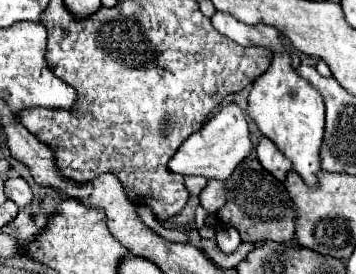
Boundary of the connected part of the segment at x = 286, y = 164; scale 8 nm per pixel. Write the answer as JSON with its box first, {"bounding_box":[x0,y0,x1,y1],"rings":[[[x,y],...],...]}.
{"bounding_box":[255,136,291,182],"rings":[[[265,136],[259,138],[259,144],[255,146],[255,152],[257,152],[257,158],[263,164],[263,168],[267,168],[275,178],[279,178],[283,182],[287,172],[291,170],[291,160],[285,158],[285,154]]]}

